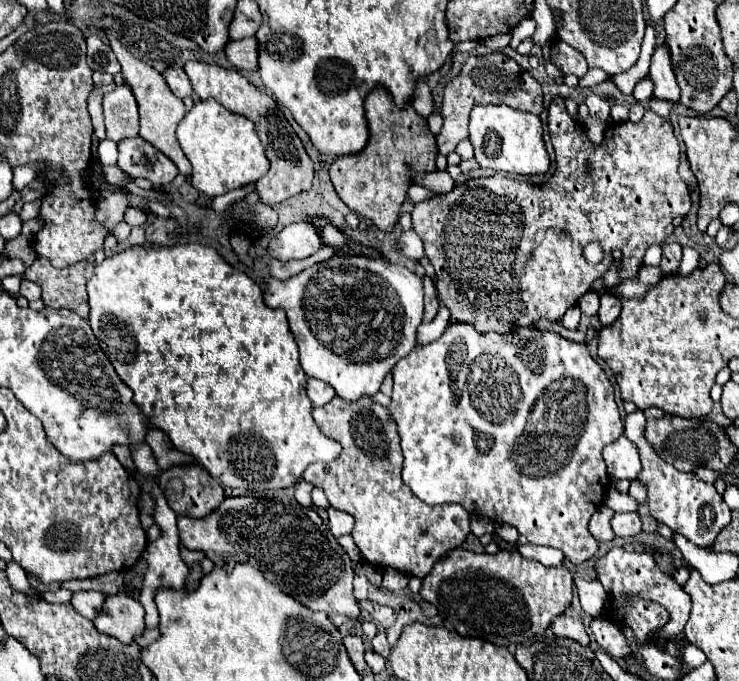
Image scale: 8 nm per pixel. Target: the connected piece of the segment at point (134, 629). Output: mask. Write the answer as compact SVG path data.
M121 591L121 593L109 597L101 605L99 615L93 623L101 633L111 633L119 641L131 643L135 639L135 635L145 629L143 615L145 615L145 611L143 611L141 603L137 599L133 599L131 595L127 595L125 591Z

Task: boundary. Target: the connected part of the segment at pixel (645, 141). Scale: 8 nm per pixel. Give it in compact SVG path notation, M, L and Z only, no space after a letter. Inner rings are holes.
M555 97L553 103L549 105L549 133L551 133L551 141L553 141L553 147L555 147L555 155L557 155L557 171L555 175L543 183L543 185L529 185L529 183L519 183L519 181L513 181L509 177L501 177L501 175L495 175L495 177L483 177L483 179L469 179L467 183L463 185L457 185L451 193L445 193L445 195L439 195L431 201L425 201L425 203L417 203L415 209L413 209L413 227L415 227L415 233L421 237L423 245L425 245L425 255L429 257L431 265L435 267L435 277L437 277L437 291L439 291L439 301L441 305L445 305L449 309L449 325L453 323L471 323L479 333L513 333L517 327L535 327L535 319L549 319L549 321L561 321L561 317L565 315L565 311L569 307L573 307L573 303L583 297L591 283L601 277L609 267L611 263L615 261L613 257L613 251L617 249L619 253L622 253L620 282L628 278L635 277L641 269L641 263L643 263L643 253L649 245L655 245L655 243L661 243L665 241L671 233L673 233L673 217L681 215L685 217L691 209L691 199L689 199L689 189L685 185L685 181L679 177L677 173L677 167L679 167L679 143L673 135L673 125L669 119L663 119L659 117L657 113L653 113L651 109L643 115L643 119L639 123L613 123L605 129L605 137L599 145L591 143L587 133L585 133L585 127L577 121L573 121L567 111L565 111L565 101L561 97ZM587 161L595 161L595 171L587 171ZM597 241L603 249L603 261L599 265L591 265L585 261L583 257L583 247L587 243L593 243Z

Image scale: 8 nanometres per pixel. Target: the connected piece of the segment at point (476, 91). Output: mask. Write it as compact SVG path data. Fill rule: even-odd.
M501 51L483 55L483 57L469 57L461 69L461 73L445 87L443 103L441 103L441 117L443 129L437 135L437 147L441 155L449 155L455 145L469 137L469 113L475 105L509 105L517 111L527 111L539 115L543 111L543 91L537 79L531 77L517 61L507 57Z

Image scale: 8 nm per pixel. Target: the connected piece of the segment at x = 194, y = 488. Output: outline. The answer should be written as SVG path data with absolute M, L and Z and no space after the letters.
M197 463L161 471L159 489L171 509L177 515L187 517L205 517L225 497L221 483L211 479L211 475Z

